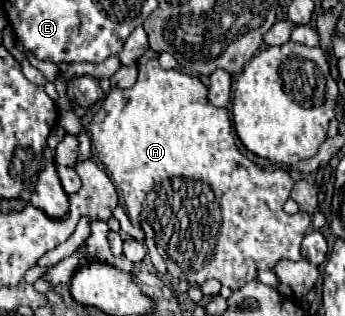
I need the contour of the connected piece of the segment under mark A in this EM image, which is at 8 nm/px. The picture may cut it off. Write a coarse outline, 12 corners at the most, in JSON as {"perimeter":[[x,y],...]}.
{"perimeter":[[138,68],[90,126],[176,280],[300,260],[286,170],[200,78]]}

